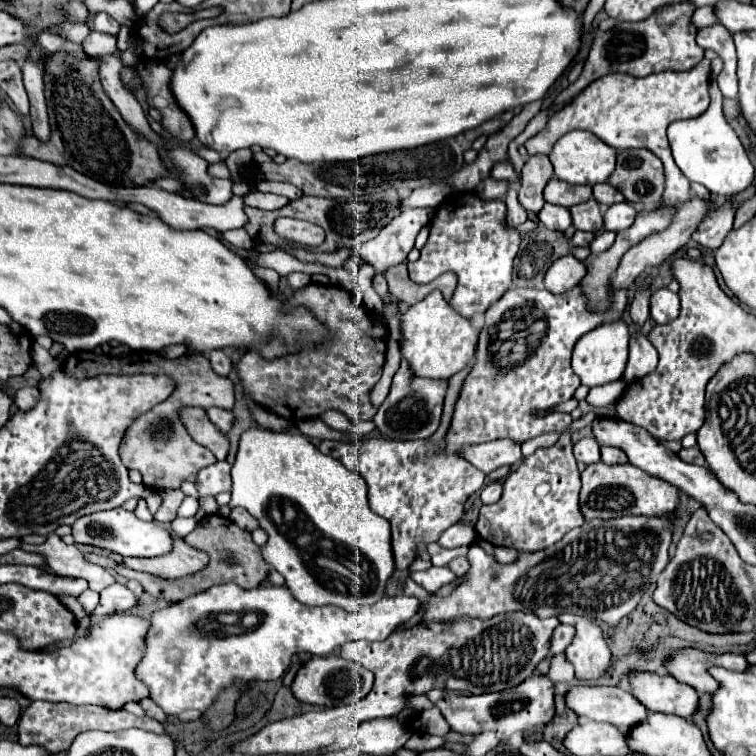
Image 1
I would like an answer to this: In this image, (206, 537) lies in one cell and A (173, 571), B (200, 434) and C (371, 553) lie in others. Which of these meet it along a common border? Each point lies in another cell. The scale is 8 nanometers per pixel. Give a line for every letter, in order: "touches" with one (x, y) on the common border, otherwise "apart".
A: touches (176, 577)
B: apart
C: touches (264, 559)

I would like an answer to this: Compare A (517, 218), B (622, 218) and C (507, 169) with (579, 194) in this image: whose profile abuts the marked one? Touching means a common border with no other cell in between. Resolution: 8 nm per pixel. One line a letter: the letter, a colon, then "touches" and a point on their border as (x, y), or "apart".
A: apart
B: apart
C: apart

